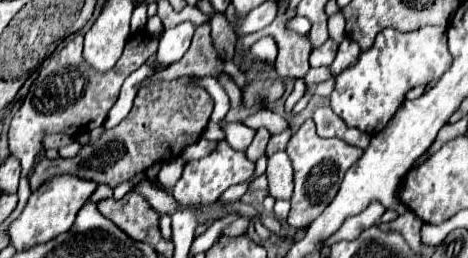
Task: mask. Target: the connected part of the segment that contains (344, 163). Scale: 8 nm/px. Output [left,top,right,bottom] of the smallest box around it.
[286,120,362,228]

